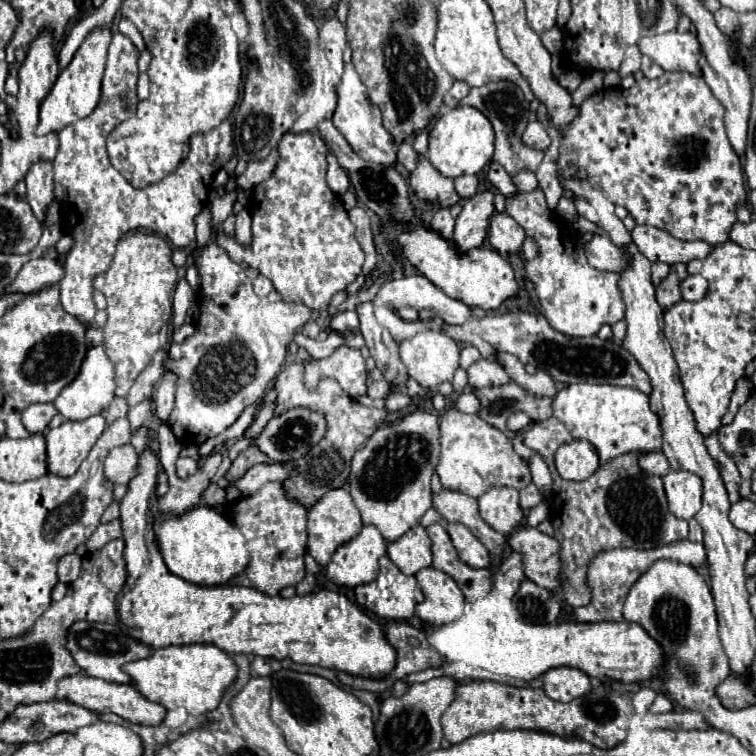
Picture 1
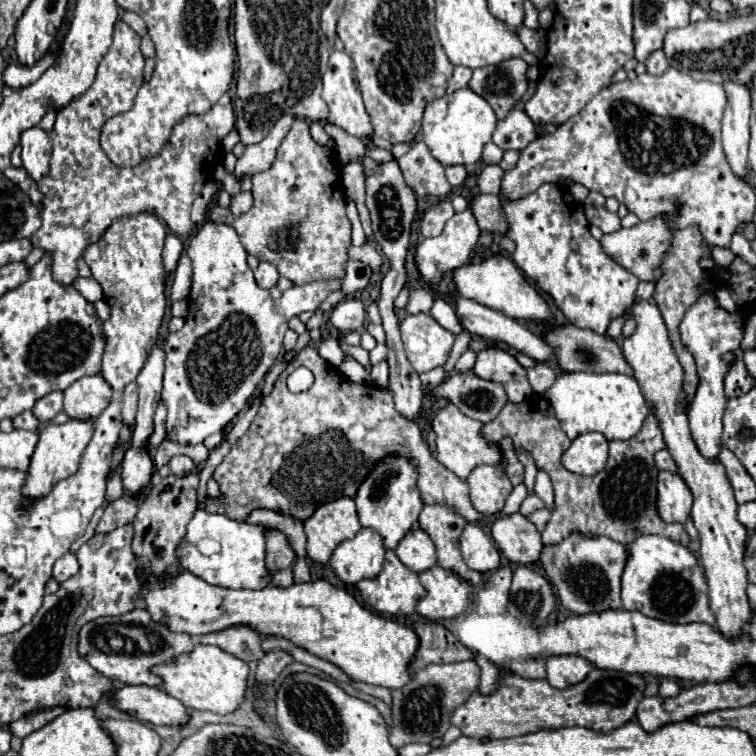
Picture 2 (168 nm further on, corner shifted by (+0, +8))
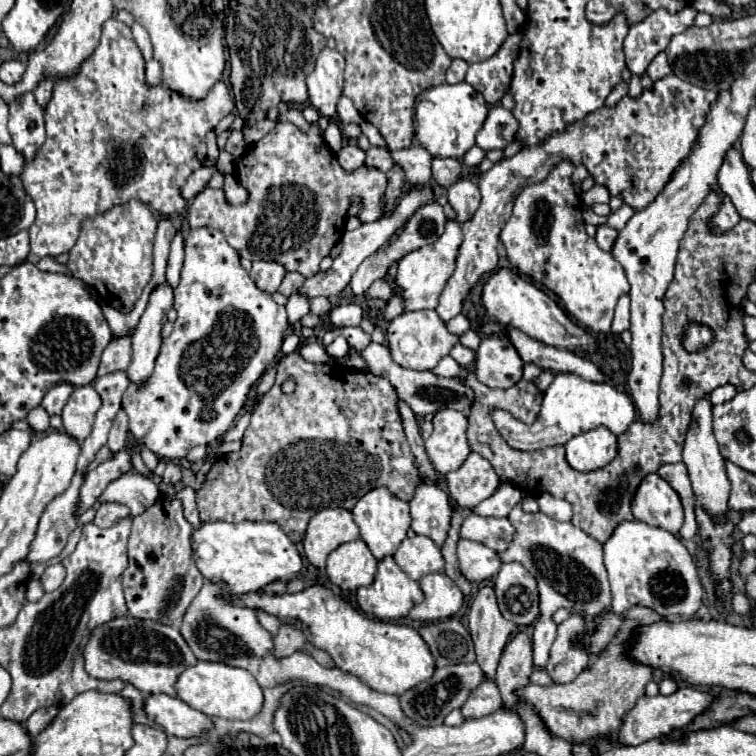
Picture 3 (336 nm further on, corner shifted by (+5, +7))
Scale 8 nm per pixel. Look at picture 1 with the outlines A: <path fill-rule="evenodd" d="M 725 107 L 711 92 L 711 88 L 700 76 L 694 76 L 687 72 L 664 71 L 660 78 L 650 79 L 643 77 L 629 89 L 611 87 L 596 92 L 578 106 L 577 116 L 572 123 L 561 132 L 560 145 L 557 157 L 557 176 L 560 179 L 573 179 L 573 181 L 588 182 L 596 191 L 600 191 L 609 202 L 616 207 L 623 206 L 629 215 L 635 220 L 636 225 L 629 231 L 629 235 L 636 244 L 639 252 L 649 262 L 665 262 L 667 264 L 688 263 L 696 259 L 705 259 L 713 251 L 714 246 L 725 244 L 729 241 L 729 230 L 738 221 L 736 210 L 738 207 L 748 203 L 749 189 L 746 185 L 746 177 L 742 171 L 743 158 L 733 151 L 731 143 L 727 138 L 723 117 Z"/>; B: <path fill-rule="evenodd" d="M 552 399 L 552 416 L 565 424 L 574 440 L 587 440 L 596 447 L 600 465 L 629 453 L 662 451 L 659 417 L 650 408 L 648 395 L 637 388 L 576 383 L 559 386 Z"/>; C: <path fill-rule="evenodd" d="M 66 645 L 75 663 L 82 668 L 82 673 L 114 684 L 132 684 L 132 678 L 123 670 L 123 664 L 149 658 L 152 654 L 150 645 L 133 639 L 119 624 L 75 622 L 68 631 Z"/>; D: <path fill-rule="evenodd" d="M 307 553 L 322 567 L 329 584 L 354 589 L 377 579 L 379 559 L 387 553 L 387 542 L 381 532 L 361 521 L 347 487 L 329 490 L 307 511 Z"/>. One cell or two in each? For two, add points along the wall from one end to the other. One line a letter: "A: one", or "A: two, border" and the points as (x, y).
A: two, border (636, 225), (652, 225), (664, 229), (670, 235), (679, 239), (702, 239), (713, 246)
B: one
C: one
D: two, border (364, 525), (357, 535), (343, 543), (332, 554), (324, 569)

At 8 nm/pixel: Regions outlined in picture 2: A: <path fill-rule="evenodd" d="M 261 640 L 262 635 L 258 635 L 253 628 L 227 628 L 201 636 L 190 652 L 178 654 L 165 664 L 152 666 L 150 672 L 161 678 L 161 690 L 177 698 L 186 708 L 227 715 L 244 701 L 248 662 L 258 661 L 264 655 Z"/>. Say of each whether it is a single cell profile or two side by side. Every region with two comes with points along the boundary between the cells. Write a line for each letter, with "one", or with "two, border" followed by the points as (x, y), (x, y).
A: two, border (197, 641), (218, 645), (247, 663)

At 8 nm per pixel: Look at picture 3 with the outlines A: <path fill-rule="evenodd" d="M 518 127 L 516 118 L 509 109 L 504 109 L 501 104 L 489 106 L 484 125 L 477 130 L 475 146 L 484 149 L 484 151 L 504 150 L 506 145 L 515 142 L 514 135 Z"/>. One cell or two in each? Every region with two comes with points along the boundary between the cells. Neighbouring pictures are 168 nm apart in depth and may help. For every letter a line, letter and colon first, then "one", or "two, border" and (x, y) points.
A: one

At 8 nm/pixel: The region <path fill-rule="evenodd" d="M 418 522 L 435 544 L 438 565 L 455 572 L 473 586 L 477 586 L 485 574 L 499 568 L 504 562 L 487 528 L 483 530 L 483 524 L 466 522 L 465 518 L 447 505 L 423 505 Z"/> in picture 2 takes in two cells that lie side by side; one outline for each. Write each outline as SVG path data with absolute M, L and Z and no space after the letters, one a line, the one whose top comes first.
M423 505L418 518L422 528L435 544L437 563L477 586L485 574L471 570L460 552L459 535L468 522L447 505Z
M467 523L459 535L460 552L465 564L471 570L488 574L499 568L503 557L483 524Z

